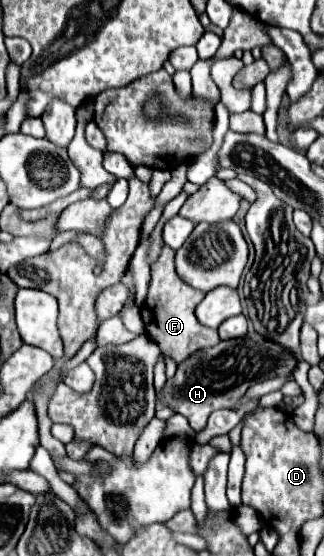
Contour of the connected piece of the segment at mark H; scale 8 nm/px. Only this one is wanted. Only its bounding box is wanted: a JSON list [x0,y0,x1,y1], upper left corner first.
[162,329,300,431]

